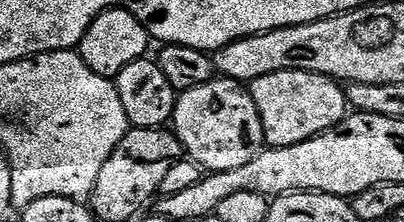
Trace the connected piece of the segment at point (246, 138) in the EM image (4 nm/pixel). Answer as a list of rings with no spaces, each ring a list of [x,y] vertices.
[[[213,77],[206,85],[198,85],[198,89],[179,92],[170,127],[183,145],[187,158],[208,173],[242,169],[242,165],[254,161],[254,157],[258,157],[266,147],[262,117],[258,117],[251,90],[245,84],[236,83],[227,77]]]

